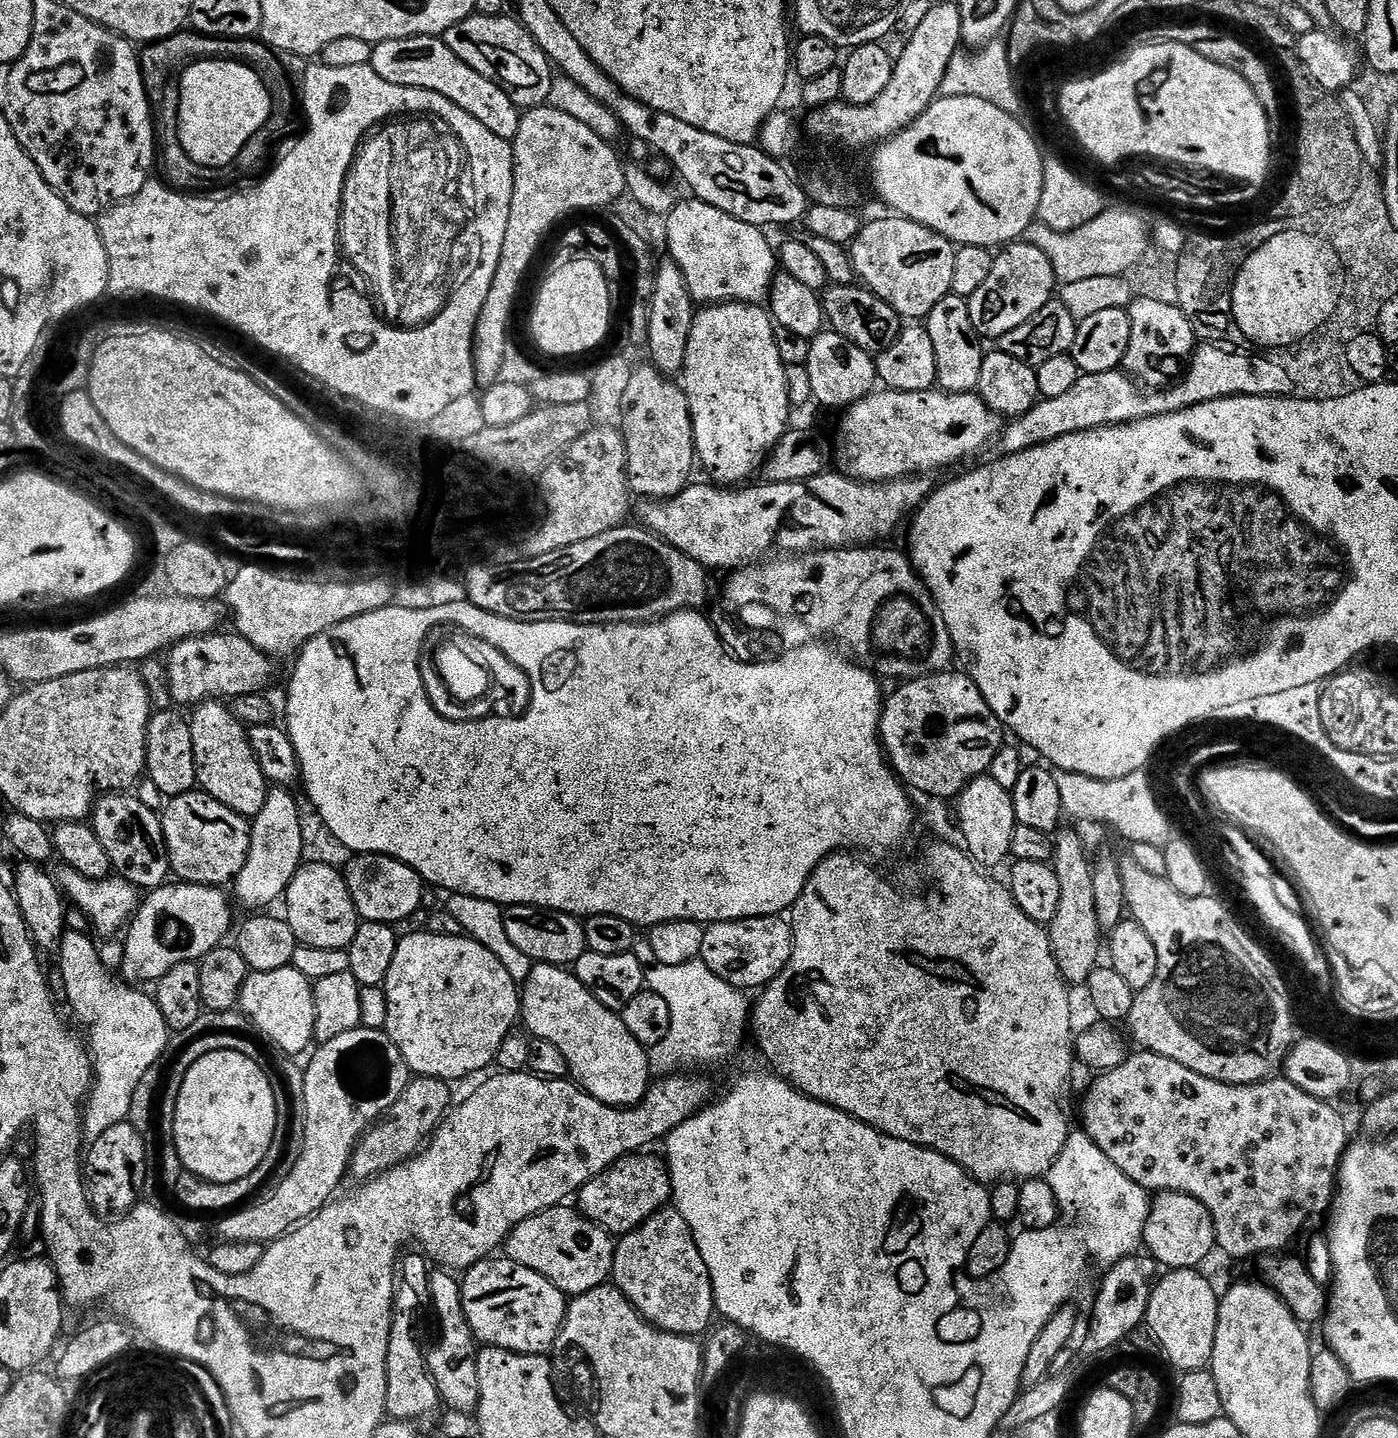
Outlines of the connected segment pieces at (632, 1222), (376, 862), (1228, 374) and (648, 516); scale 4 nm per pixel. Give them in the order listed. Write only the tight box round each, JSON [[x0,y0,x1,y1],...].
[[579,1154,672,1238],[342,854,426,926],[978,340,1285,464],[643,482,800,569]]

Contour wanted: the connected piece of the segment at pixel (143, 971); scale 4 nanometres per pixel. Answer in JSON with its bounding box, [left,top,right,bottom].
[124,882,232,982]

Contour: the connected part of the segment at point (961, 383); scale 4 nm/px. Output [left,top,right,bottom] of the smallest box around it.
[926,294,986,392]

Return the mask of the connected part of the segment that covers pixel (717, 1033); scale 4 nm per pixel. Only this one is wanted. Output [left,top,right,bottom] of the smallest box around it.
[633,940,752,1079]

